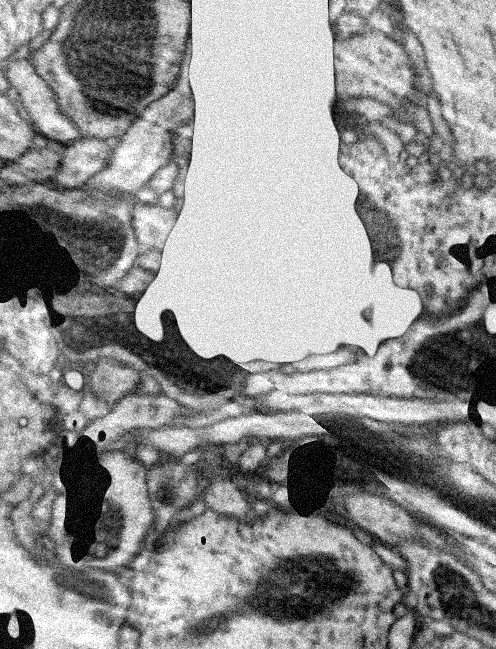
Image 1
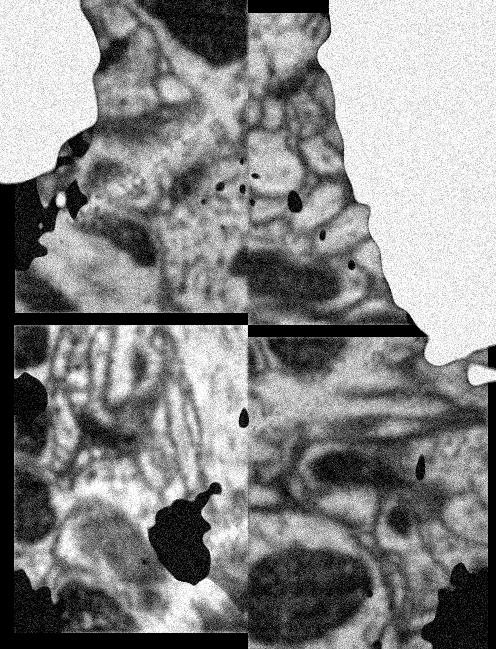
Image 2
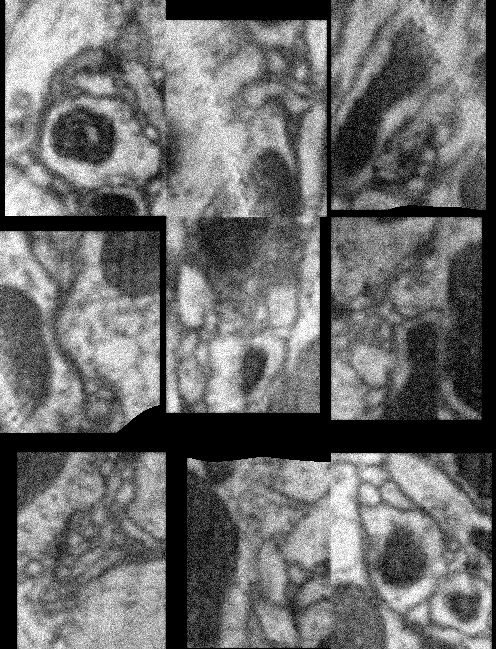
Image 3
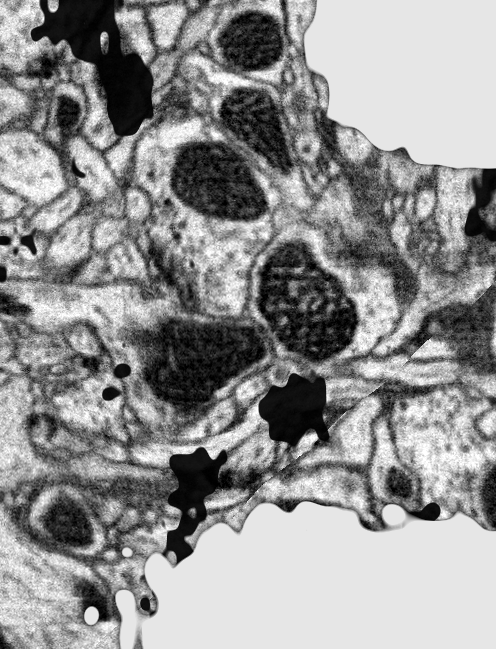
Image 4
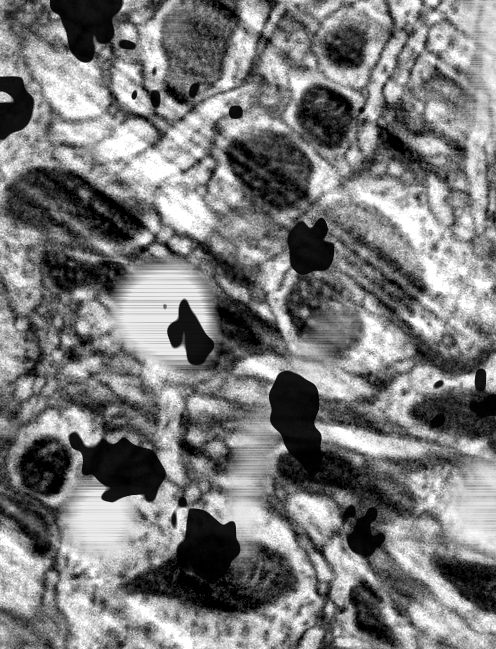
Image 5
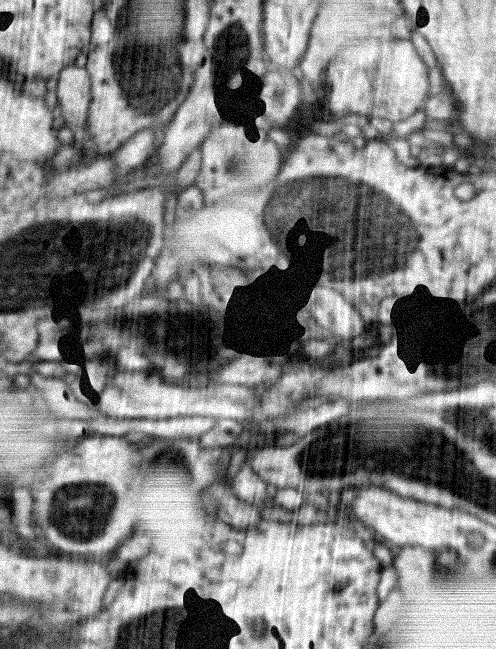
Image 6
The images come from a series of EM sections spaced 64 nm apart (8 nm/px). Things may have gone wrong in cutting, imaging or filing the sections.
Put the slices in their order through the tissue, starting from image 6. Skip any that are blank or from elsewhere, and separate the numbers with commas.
6, 3, 1, 5, 2, 4

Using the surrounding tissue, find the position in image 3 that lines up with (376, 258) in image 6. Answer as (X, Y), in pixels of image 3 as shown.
(121, 255)

